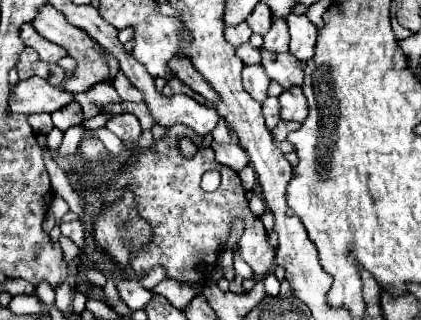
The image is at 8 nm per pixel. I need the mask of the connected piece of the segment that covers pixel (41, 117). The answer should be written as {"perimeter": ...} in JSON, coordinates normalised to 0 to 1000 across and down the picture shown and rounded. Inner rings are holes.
{"perimeter":[[[90,353],[69,359],[64,372],[69,372],[74,397],[83,403],[83,416],[102,416],[102,422],[112,422],[112,416],[116,416],[116,409],[126,403],[121,359],[114,353]]]}

